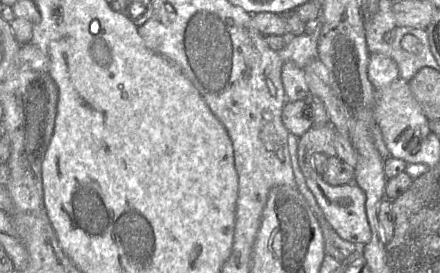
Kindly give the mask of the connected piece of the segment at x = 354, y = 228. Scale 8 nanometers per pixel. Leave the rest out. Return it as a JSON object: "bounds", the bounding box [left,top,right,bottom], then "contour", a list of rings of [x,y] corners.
{"bounds":[305,153,371,243],"contour":[[[311,153],[309,156],[310,175],[309,177],[305,177],[305,182],[316,198],[326,220],[344,240],[352,243],[368,243],[371,239],[371,229],[366,215],[365,192],[354,182],[339,186],[333,186],[325,182],[322,176],[313,167],[313,155],[314,153]]]}

